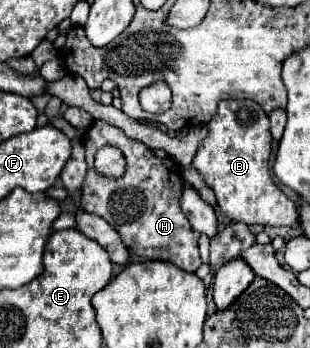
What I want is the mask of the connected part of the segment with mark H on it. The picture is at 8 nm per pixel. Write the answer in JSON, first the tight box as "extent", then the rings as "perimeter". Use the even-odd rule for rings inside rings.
{"extent":[80,121,202,271],"perimeter":[[[94,121],[94,125],[84,135],[86,145],[86,163],[88,173],[80,189],[80,203],[82,209],[88,213],[96,213],[102,219],[106,219],[122,237],[126,247],[136,255],[144,259],[162,259],[178,265],[184,271],[196,271],[202,265],[200,253],[198,253],[198,233],[194,233],[190,221],[182,213],[180,207],[180,189],[182,189],[182,167],[174,159],[158,159],[152,149],[148,149],[144,143],[128,139],[122,129],[106,123],[106,121]],[[104,145],[116,145],[122,147],[126,155],[126,173],[122,179],[108,181],[102,179],[92,163],[94,155]]]}

